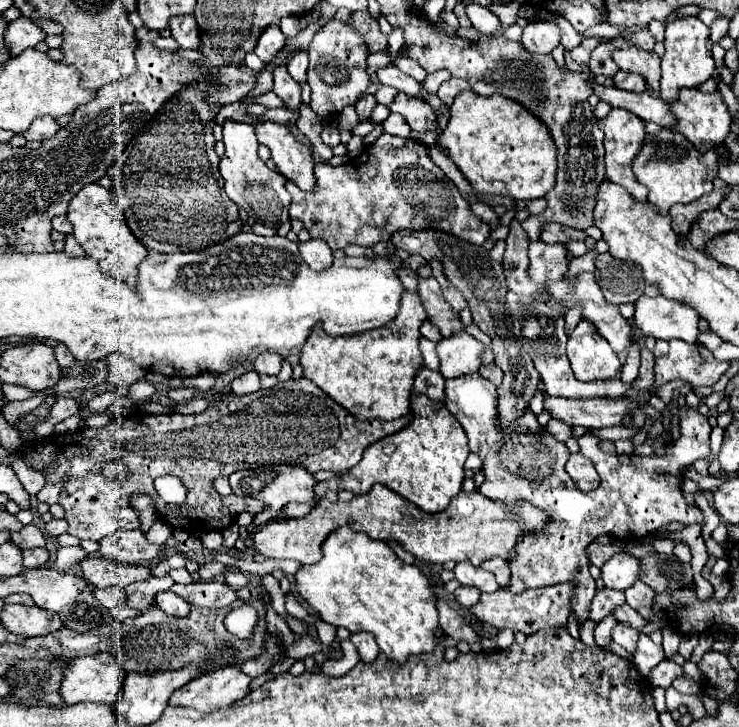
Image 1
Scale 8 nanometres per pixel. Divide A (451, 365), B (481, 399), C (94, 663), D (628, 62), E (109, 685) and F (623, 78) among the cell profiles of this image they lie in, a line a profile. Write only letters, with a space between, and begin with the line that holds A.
A
B
C E
D
F

